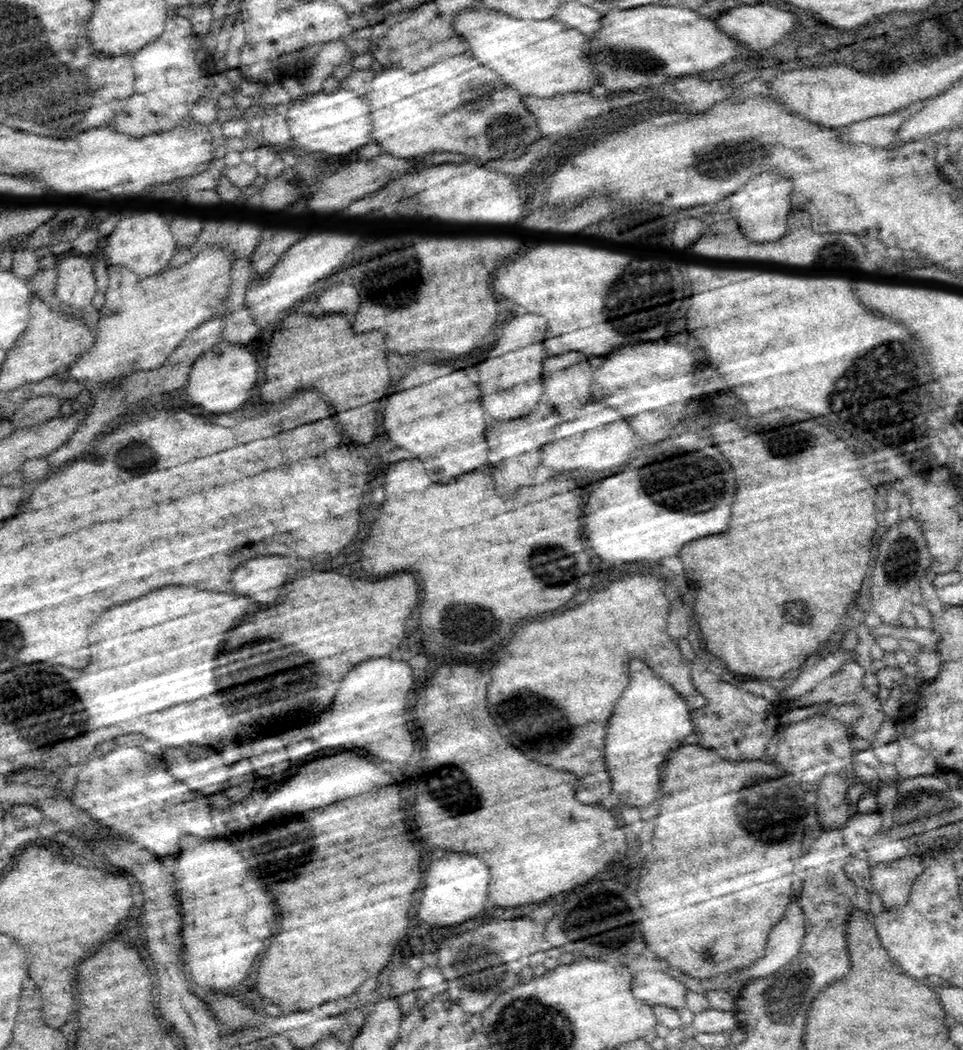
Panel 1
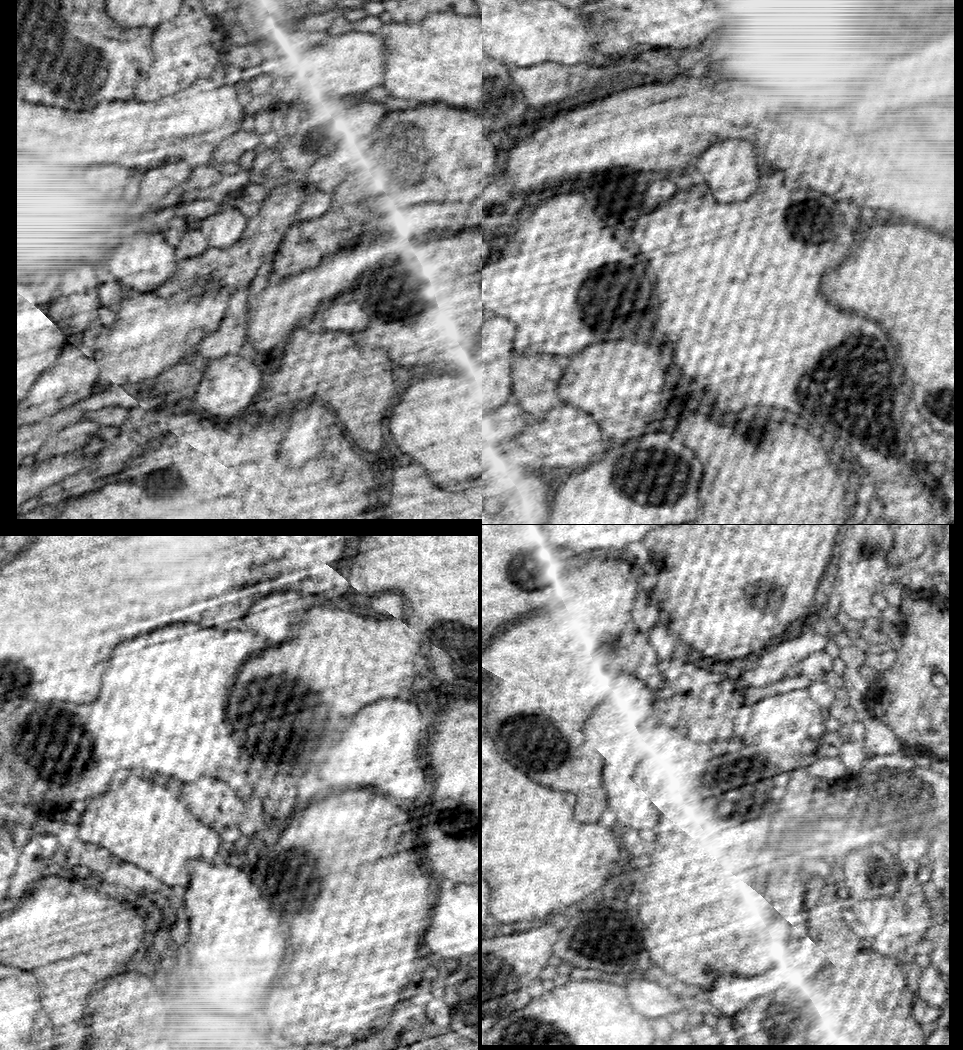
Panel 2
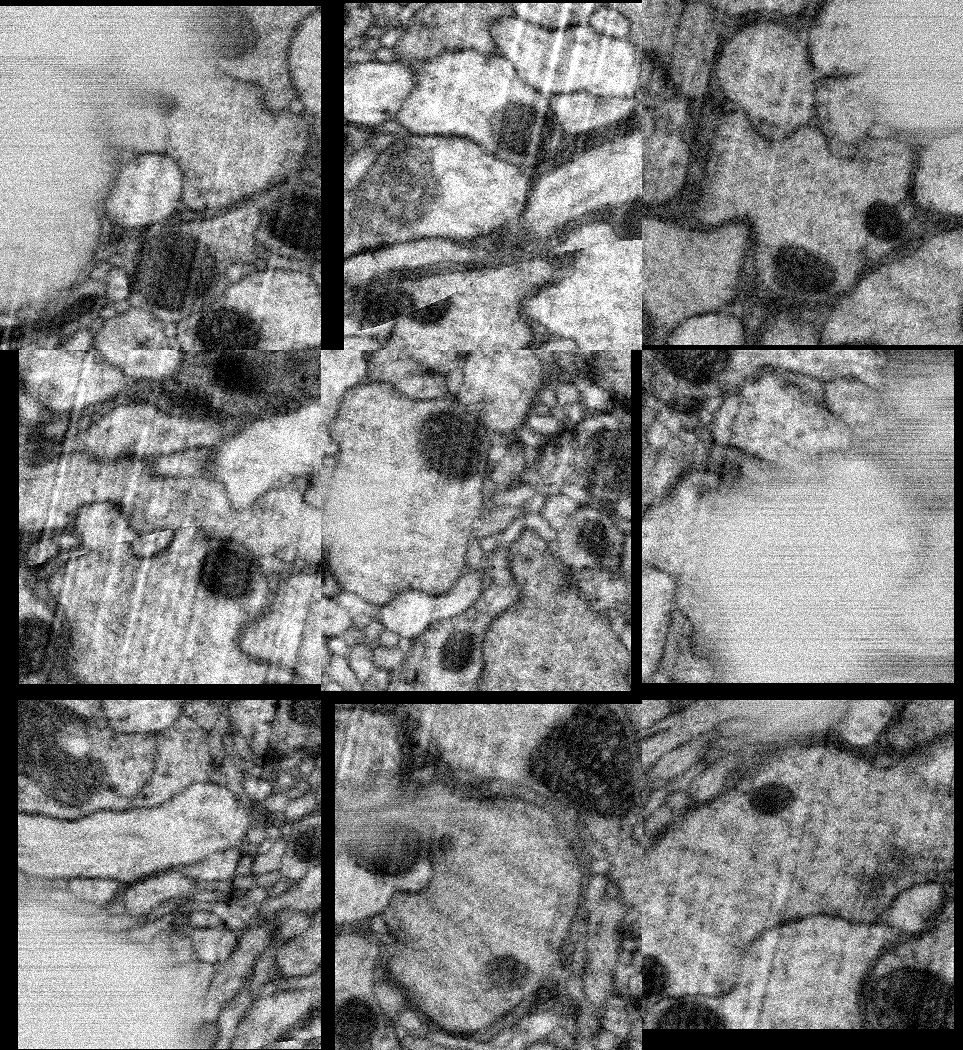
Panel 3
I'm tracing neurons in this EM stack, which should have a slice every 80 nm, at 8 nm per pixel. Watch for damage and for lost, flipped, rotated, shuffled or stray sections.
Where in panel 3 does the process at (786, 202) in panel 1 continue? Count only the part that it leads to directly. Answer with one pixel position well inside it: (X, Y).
(101, 526)

